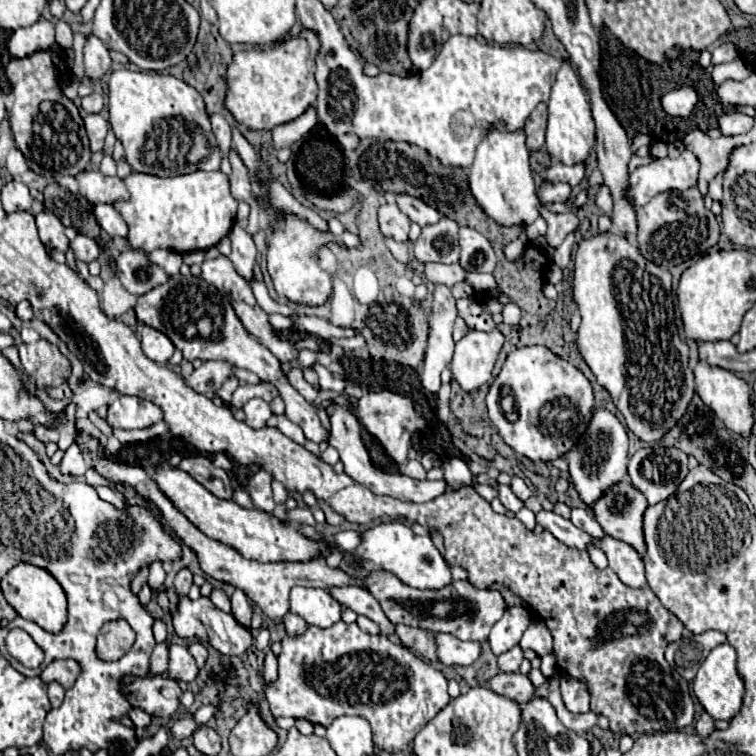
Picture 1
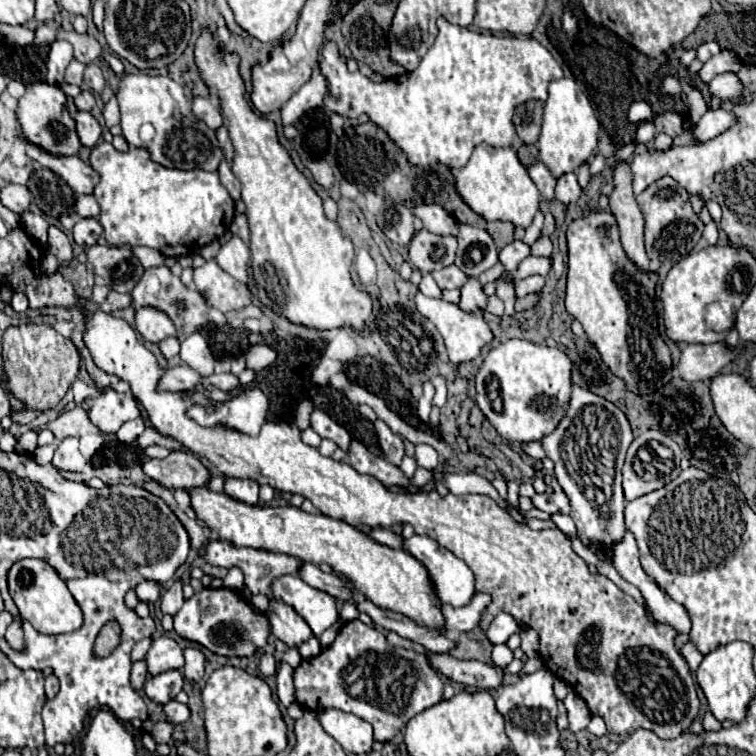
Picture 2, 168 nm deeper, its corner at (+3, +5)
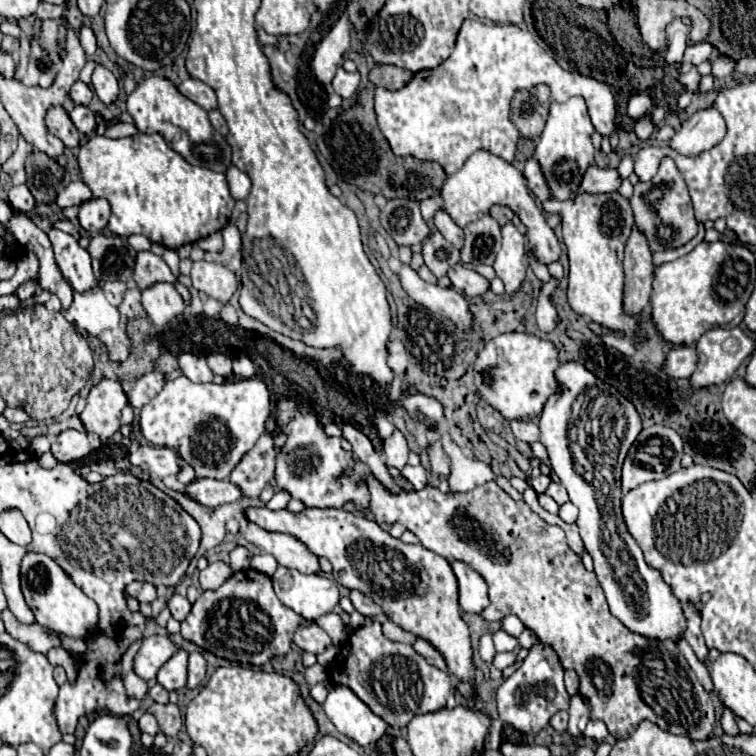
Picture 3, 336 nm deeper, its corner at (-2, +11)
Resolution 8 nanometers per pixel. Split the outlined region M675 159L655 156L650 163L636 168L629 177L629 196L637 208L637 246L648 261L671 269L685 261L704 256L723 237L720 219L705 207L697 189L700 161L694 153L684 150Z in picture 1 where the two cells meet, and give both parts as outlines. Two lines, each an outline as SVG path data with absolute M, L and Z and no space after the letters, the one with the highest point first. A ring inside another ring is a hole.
M684 150L682 154L675 159L669 156L660 158L655 156L650 163L636 168L629 177L629 196L633 198L633 205L635 208L646 205L652 197L663 193L664 191L677 190L685 191L688 188L697 186L699 177L700 161L694 153Z
M697 186L685 191L669 190L652 197L646 205L637 208L637 246L648 261L671 269L685 261L693 261L704 256L718 245L718 237L723 237L720 219L705 207L702 194Z

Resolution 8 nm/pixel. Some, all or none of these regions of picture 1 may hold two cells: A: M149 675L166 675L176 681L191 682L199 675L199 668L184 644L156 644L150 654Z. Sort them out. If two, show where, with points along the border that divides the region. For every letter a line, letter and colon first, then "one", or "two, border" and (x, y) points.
A: two, border (167, 643), (166, 659), (166, 674)

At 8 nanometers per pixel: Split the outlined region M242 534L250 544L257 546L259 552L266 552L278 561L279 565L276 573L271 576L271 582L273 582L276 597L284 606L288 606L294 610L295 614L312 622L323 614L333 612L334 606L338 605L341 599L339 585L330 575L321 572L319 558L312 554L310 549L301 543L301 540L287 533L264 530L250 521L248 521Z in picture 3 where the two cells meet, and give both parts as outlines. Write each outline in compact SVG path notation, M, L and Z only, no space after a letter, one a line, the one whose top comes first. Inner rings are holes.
M250 521L242 534L250 544L257 546L259 552L263 551L272 555L280 566L298 570L302 574L321 573L319 558L312 554L296 536L264 530Z
M278 565L271 582L276 597L284 606L312 622L323 614L333 612L341 599L335 579L322 572L302 574Z

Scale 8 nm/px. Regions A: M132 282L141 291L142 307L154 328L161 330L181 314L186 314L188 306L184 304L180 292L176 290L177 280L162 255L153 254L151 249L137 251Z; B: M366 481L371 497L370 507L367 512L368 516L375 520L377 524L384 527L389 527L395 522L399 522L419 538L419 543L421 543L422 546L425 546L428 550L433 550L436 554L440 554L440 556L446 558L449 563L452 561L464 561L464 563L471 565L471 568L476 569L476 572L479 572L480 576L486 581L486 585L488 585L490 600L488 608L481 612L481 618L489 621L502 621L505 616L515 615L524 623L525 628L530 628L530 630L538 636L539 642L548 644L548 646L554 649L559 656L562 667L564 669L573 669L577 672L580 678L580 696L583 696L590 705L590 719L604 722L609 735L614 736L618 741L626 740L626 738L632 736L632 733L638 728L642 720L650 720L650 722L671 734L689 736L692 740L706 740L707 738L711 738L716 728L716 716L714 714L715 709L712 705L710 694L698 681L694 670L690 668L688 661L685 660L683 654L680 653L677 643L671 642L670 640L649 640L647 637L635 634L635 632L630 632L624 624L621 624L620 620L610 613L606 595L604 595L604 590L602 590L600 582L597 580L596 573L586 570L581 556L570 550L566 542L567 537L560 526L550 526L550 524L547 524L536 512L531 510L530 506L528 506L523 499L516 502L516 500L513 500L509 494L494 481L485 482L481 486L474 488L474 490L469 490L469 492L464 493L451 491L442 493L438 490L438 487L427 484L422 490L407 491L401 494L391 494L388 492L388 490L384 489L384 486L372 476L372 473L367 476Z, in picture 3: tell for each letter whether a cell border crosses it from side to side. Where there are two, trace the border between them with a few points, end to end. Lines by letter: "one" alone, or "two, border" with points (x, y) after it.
A: two, border (174, 284), (162, 280), (155, 281), (150, 286), (140, 290)
B: one

